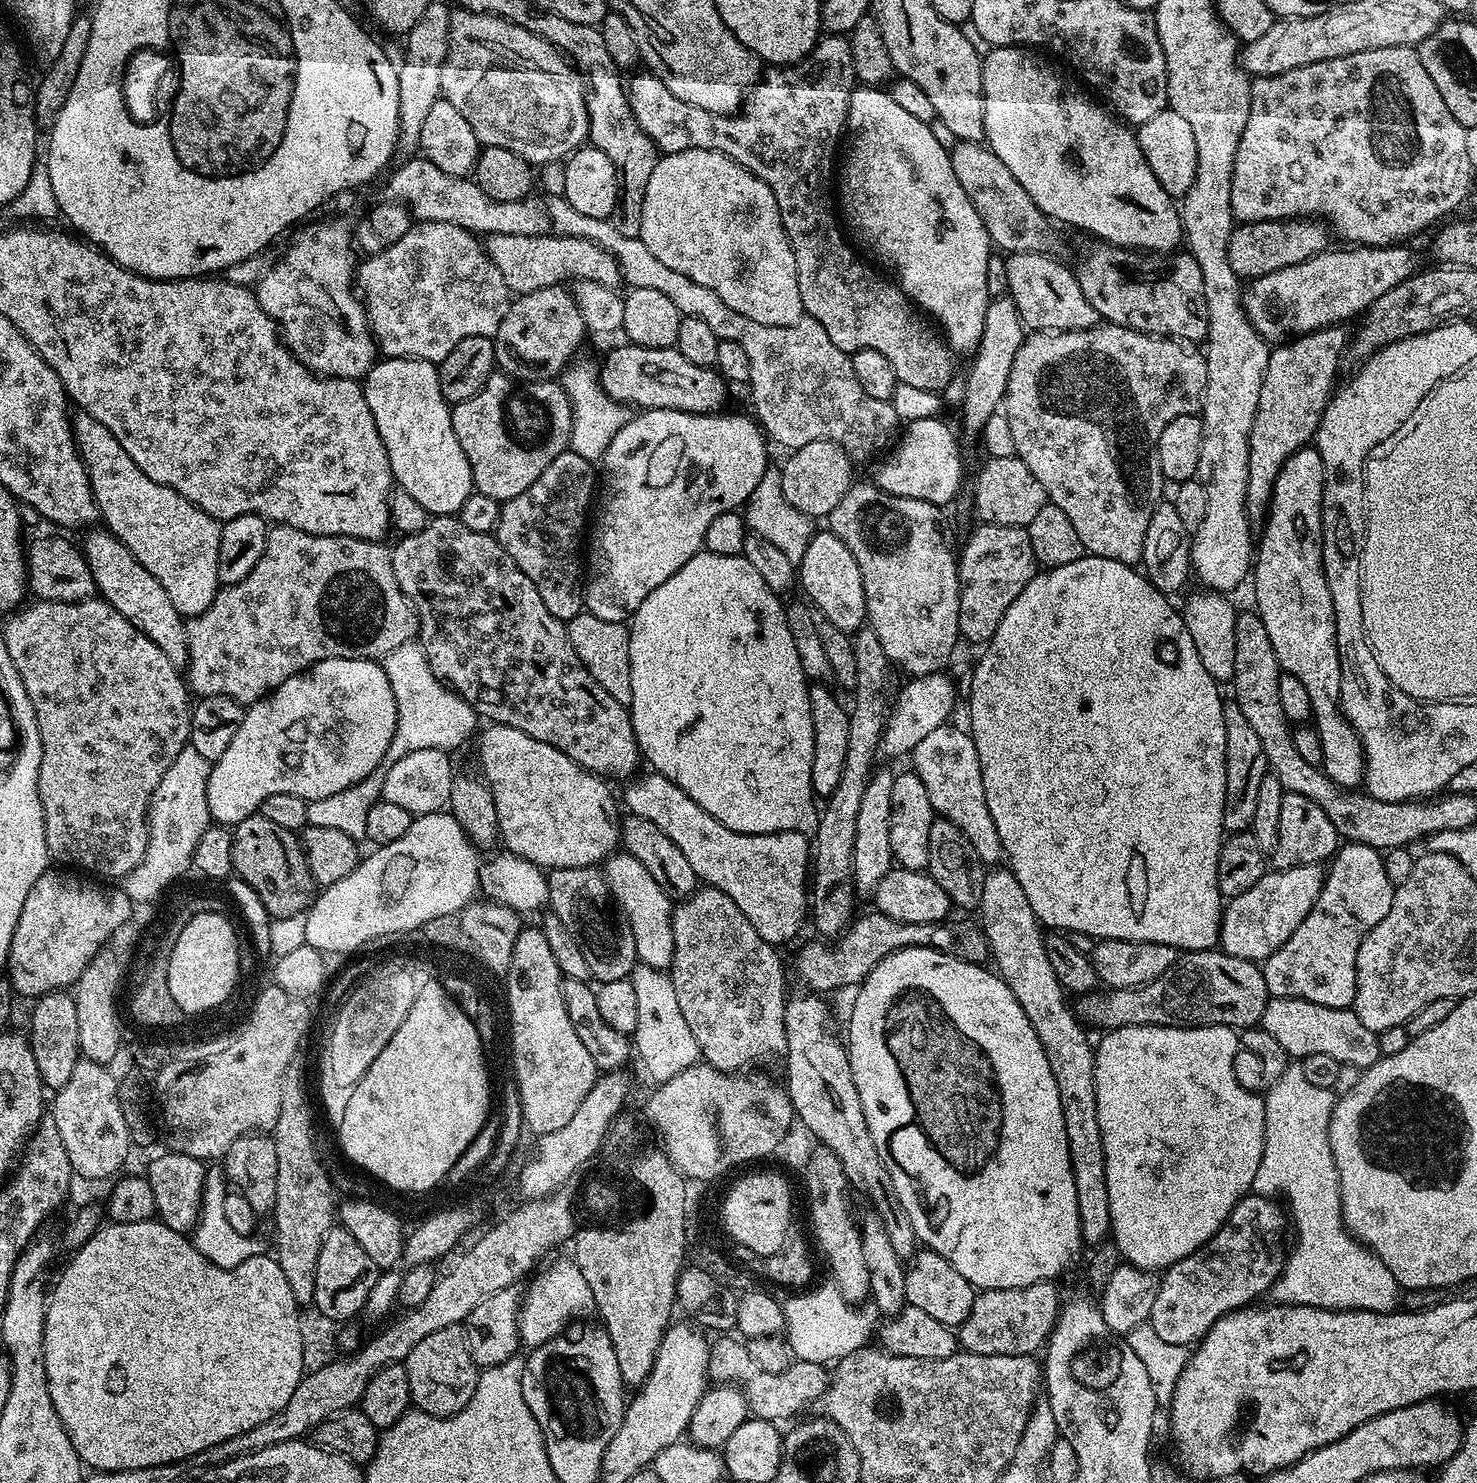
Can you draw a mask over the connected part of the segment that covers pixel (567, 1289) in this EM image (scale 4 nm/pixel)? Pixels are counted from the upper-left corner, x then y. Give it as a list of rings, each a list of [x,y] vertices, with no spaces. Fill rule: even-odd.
[[[575,1259],[556,1260],[545,1272],[539,1272],[531,1277],[532,1285],[528,1292],[526,1288],[520,1301],[519,1343],[528,1350],[555,1340],[575,1316],[588,1311],[591,1313],[596,1307],[590,1286],[586,1286],[586,1278],[582,1278],[582,1270]]]

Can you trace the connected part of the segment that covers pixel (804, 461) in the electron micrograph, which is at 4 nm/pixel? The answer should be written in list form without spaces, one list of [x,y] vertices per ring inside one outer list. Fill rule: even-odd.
[[[829,440],[806,442],[806,446],[795,449],[792,456],[779,469],[782,492],[786,502],[811,518],[826,518],[842,502],[842,498],[853,486],[852,467],[854,461],[840,444]]]

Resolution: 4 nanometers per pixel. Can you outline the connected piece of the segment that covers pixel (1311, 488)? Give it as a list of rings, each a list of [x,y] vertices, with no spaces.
[[[1305,446],[1299,448],[1295,454],[1289,458],[1282,466],[1282,470],[1278,474],[1278,478],[1274,482],[1274,490],[1272,491],[1272,500],[1268,504],[1268,514],[1262,525],[1262,531],[1258,536],[1258,547],[1254,552],[1254,580],[1256,576],[1256,605],[1255,611],[1262,618],[1262,622],[1266,626],[1266,634],[1270,634],[1270,643],[1274,646],[1274,654],[1278,658],[1281,669],[1287,675],[1298,678],[1298,682],[1302,682],[1302,686],[1306,686],[1306,695],[1310,697],[1310,706],[1312,707],[1312,720],[1315,727],[1321,733],[1328,734],[1331,728],[1344,728],[1346,721],[1340,710],[1340,691],[1342,690],[1342,666],[1338,658],[1338,642],[1336,641],[1336,619],[1334,618],[1334,602],[1330,598],[1330,586],[1326,582],[1326,574],[1324,573],[1324,563],[1322,562],[1322,526],[1320,525],[1320,511],[1322,510],[1322,498],[1324,497],[1324,467],[1322,466],[1322,458],[1317,454],[1315,447]]]

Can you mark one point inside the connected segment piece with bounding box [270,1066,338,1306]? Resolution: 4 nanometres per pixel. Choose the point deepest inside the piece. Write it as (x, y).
(306, 1206)

